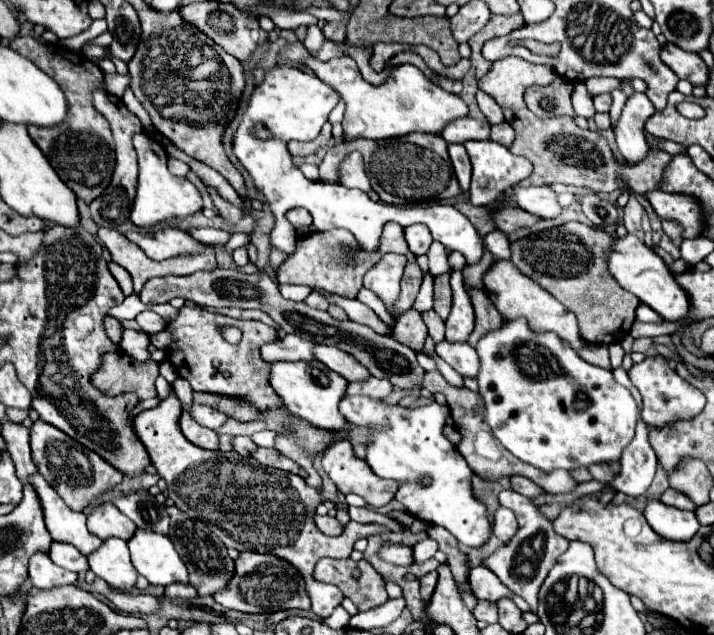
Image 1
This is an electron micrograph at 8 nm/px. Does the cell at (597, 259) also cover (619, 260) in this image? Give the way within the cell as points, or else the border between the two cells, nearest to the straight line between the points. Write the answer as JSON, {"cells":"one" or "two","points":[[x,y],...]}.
{"cells":"two","points":[[614,236],[614,250],[609,256],[608,263],[609,272],[617,280],[618,285],[621,285],[625,290],[637,296],[640,302]]}

